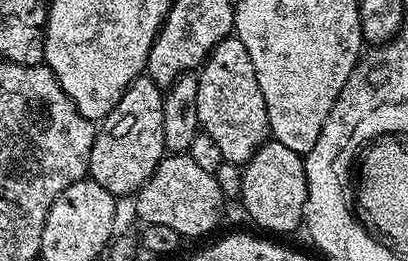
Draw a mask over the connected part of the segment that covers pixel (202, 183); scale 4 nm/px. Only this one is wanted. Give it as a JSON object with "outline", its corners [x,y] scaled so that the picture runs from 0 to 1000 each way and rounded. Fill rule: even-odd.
{"outline":[[[412,590],[392,617],[377,667],[331,739],[333,812],[353,858],[417,866],[436,881],[444,912],[500,904],[539,843],[539,808],[554,782],[554,755],[534,713],[527,670],[493,651],[475,605],[458,590]]]}

